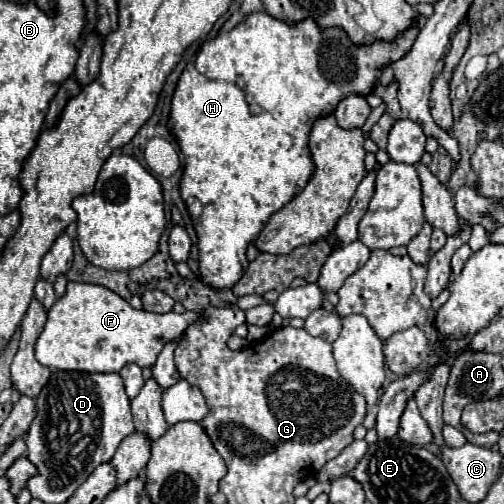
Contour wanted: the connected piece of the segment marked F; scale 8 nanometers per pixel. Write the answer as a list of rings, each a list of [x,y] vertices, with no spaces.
[[[69,281],[67,293],[59,297],[47,313],[47,325],[37,339],[35,357],[49,369],[85,373],[119,373],[125,363],[137,363],[145,369],[155,365],[165,343],[177,341],[197,319],[199,315],[195,311],[159,315],[133,309],[123,297],[103,285]]]

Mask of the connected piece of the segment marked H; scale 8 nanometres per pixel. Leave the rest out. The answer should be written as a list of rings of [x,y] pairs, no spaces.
[[[259,11],[259,13],[251,13],[247,15],[237,27],[233,27],[227,33],[217,35],[213,41],[204,43],[195,57],[193,69],[195,75],[189,77],[187,81],[183,81],[183,73],[179,77],[177,89],[173,94],[171,102],[171,113],[169,115],[168,128],[176,138],[176,142],[181,147],[181,153],[185,155],[185,169],[183,169],[183,177],[181,177],[181,197],[187,203],[189,215],[193,219],[197,237],[199,237],[199,271],[201,271],[201,279],[215,289],[231,289],[247,271],[247,257],[245,251],[249,247],[249,243],[253,243],[257,239],[257,235],[261,233],[261,229],[265,227],[265,223],[269,221],[269,217],[273,213],[277,213],[281,207],[285,207],[297,193],[301,193],[305,189],[305,185],[309,183],[309,179],[313,177],[315,165],[311,159],[311,151],[309,151],[309,133],[311,127],[317,119],[333,115],[335,105],[349,95],[369,95],[377,83],[377,79],[381,77],[381,73],[385,71],[385,67],[393,61],[399,61],[401,57],[405,57],[411,51],[411,45],[415,41],[415,37],[419,35],[419,23],[413,21],[413,25],[409,29],[405,29],[403,33],[399,33],[393,41],[373,41],[367,45],[355,45],[349,35],[339,29],[339,27],[329,27],[329,29],[321,29],[311,17],[299,21],[299,23],[285,23],[279,21],[275,17],[271,17],[267,11]]]

